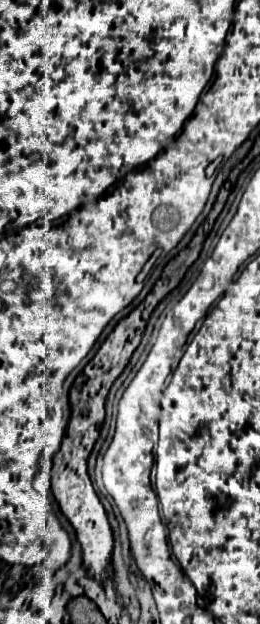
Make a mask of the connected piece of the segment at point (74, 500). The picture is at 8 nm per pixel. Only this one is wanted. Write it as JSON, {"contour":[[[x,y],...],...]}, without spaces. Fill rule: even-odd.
{"contour":[[[199,229],[189,245],[167,263],[163,269],[162,276],[158,279],[159,281],[156,282],[145,300],[127,318],[124,317],[115,326],[115,330],[101,344],[101,348],[93,356],[93,360],[75,378],[75,382],[71,386],[71,392],[69,392],[71,418],[69,418],[67,434],[63,436],[61,448],[55,454],[55,458],[53,458],[51,488],[53,488],[55,500],[61,506],[61,512],[69,518],[69,522],[73,524],[73,528],[77,532],[77,540],[79,540],[79,544],[83,548],[85,566],[89,568],[89,572],[93,574],[93,578],[99,580],[99,582],[109,582],[111,584],[111,580],[109,580],[109,574],[111,574],[109,564],[111,564],[111,550],[113,550],[113,532],[111,532],[111,526],[107,522],[105,508],[99,502],[99,498],[97,498],[97,494],[95,494],[95,490],[91,486],[91,480],[89,480],[89,474],[87,474],[87,458],[89,458],[89,454],[93,450],[93,444],[99,438],[99,430],[101,430],[103,420],[105,420],[105,398],[109,394],[111,384],[119,378],[119,374],[123,372],[133,352],[139,346],[152,312],[179,285],[185,273],[190,268],[189,266],[192,266],[198,259],[205,238],[203,229]]]}

